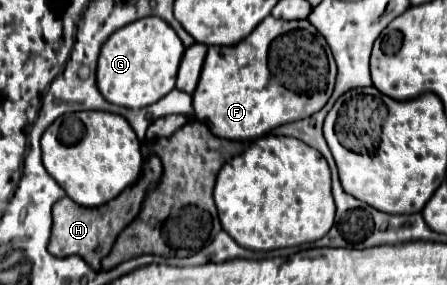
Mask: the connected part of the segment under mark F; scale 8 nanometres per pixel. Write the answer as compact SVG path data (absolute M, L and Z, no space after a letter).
M267 16L247 38L243 38L243 42L235 46L209 46L201 78L191 94L195 118L203 122L217 138L254 140L281 124L309 118L311 114L319 112L333 92L335 74L337 68L329 46L309 20L285 22Z

